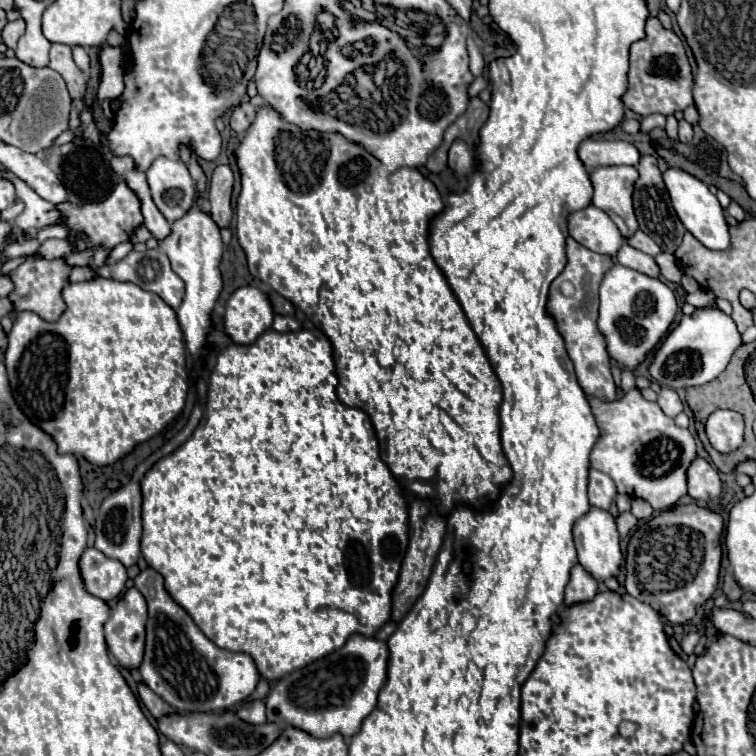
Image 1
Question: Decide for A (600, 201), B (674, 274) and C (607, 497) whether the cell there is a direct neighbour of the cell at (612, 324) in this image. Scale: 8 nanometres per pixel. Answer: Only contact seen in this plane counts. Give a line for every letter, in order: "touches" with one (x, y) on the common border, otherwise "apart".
A: apart
B: touches (665, 281)
C: apart

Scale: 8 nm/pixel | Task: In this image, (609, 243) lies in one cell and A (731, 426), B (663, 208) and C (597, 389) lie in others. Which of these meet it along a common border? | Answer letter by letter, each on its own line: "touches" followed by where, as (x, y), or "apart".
A: apart
B: apart
C: touches (588, 247)

